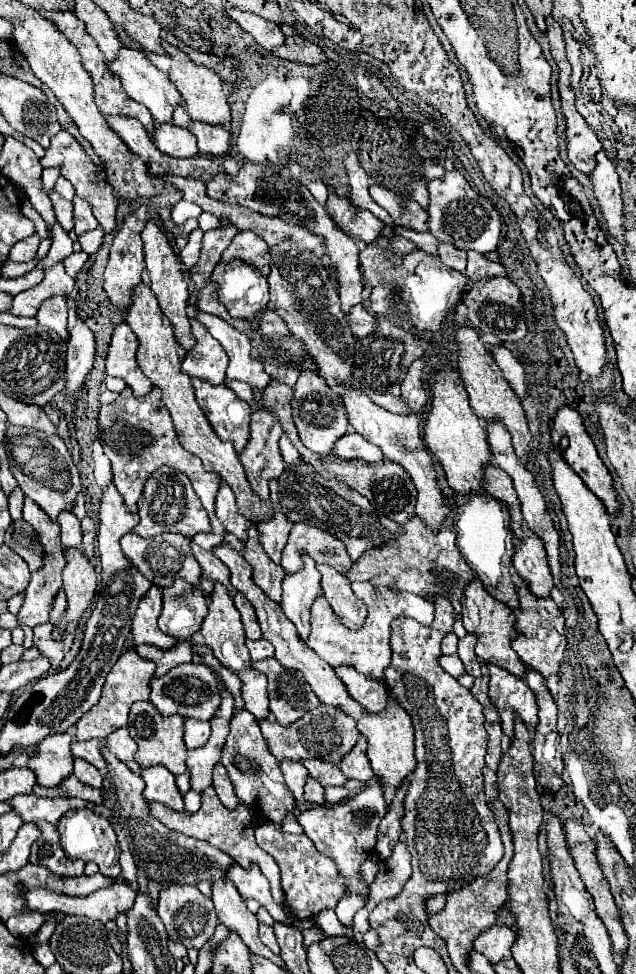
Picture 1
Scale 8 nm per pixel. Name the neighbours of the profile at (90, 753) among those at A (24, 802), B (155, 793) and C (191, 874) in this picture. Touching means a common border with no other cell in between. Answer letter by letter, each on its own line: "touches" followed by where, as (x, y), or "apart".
A: apart
B: apart
C: touches (103, 757)

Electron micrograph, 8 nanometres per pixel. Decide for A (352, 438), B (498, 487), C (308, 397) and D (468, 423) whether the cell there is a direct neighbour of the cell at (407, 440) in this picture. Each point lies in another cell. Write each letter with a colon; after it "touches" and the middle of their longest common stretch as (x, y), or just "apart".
A: touches (369, 441)
B: apart
C: touches (346, 414)
D: touches (423, 437)

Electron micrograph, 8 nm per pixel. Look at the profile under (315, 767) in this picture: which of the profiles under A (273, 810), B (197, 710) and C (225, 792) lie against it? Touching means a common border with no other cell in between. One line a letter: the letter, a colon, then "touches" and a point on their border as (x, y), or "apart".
A: apart
B: apart
C: apart

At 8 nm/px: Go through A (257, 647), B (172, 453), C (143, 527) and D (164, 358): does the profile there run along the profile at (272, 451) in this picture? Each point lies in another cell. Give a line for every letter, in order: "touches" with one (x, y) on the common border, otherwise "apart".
A: apart
B: apart
C: apart
D: touches (248, 482)

